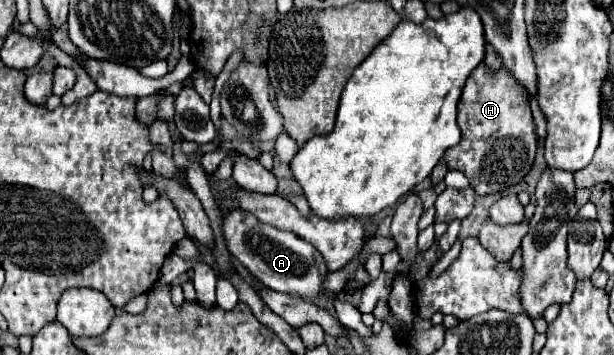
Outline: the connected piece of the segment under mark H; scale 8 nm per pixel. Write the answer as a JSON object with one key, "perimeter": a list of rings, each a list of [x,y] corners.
{"perimeter":[[[480,64],[472,72],[460,100],[458,126],[462,140],[444,158],[450,170],[460,170],[468,176],[476,194],[496,194],[522,182],[536,156],[534,120],[522,86],[504,68],[490,74],[486,64]]]}

